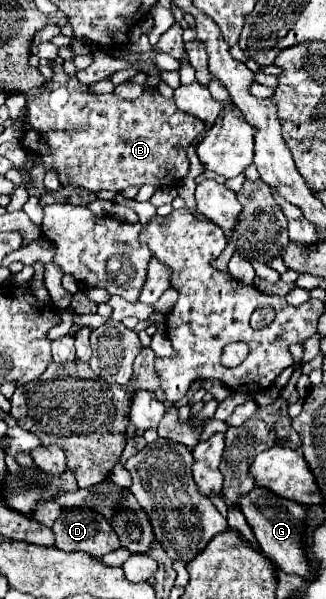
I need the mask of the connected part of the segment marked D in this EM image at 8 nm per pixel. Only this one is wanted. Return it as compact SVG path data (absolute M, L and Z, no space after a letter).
M65 508L53 524L55 546L65 552L87 552L95 558L121 548L113 526L89 508Z

